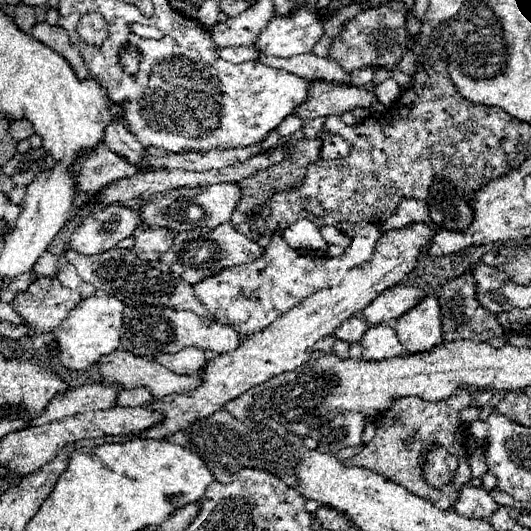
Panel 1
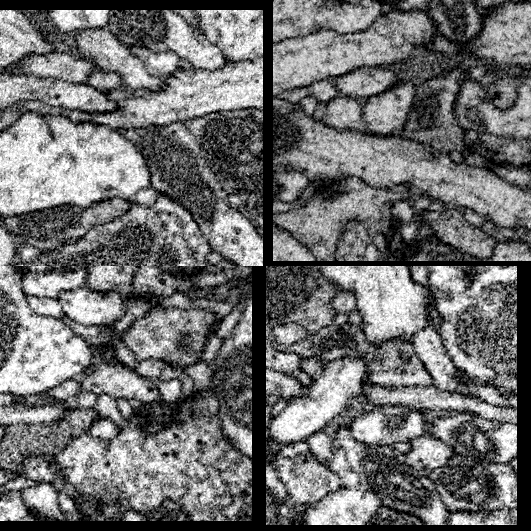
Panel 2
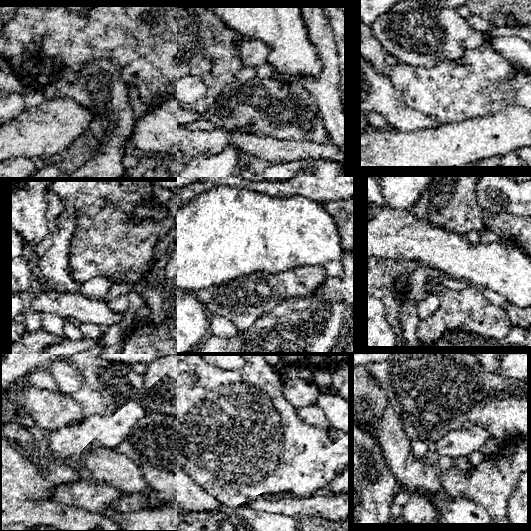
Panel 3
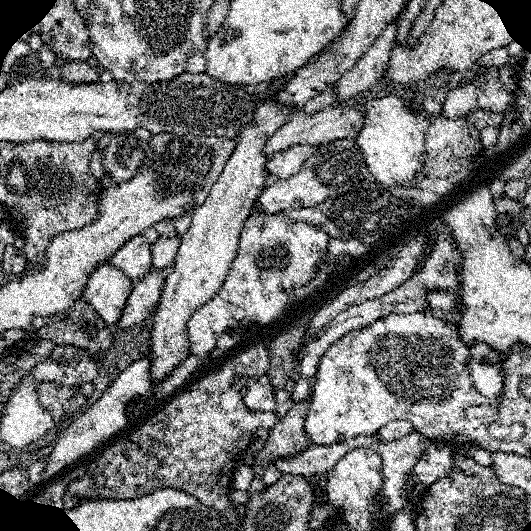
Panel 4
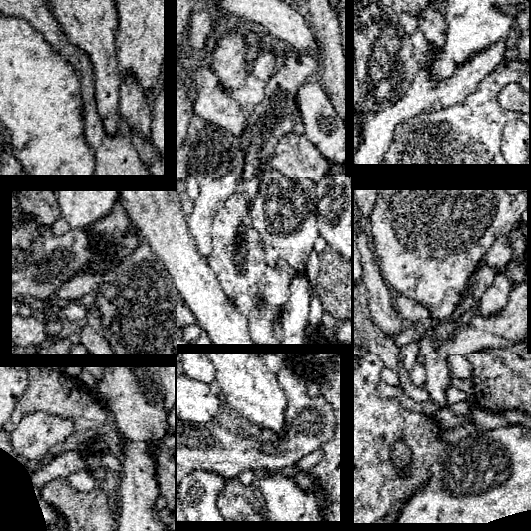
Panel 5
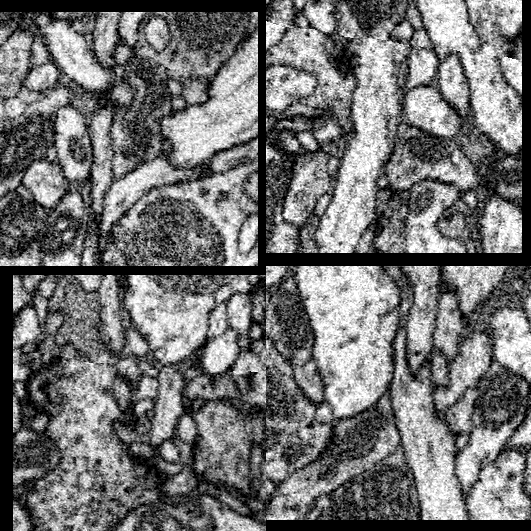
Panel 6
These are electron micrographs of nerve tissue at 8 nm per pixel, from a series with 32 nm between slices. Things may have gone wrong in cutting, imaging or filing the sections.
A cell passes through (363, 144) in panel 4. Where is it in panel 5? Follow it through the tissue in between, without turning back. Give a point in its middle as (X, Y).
(222, 111)

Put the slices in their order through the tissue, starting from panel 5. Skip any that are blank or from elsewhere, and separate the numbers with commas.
5, 3, 6, 2, 1, 4

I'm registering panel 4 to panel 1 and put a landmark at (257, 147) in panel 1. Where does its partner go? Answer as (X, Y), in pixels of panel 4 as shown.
(316, 350)

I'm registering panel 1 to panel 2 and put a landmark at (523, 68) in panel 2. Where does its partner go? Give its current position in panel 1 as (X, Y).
(530, 237)

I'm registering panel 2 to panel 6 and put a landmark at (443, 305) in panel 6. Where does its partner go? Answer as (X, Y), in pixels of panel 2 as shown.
(45, 72)

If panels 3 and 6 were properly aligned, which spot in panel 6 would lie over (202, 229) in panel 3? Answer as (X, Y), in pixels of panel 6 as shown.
(353, 280)

